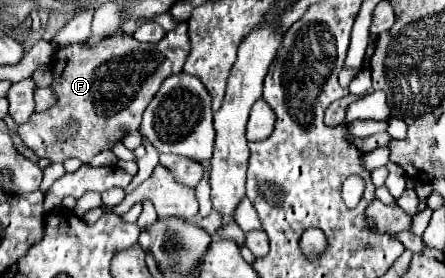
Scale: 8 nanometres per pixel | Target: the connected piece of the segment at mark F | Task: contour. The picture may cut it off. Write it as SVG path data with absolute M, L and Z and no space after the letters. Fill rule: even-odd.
M181 22L175 30L167 32L157 44L143 44L127 34L115 34L89 50L79 44L57 50L53 56L53 90L57 92L57 104L45 112L33 114L25 126L19 126L21 140L41 158L53 162L79 158L87 164L95 154L113 150L115 144L121 142L119 130L127 136L139 128L143 110L163 80L183 70L187 54L187 22ZM71 122L79 126L77 134L69 140L55 140L55 130Z

